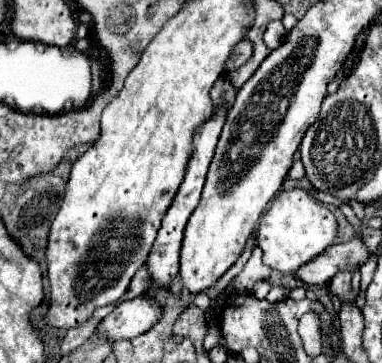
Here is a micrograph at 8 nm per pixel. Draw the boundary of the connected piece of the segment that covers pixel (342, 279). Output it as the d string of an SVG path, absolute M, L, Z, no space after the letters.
M343 270L337 272L331 280L329 292L333 292L341 302L343 300L355 300L359 294L359 284L361 284L361 274L359 270Z

